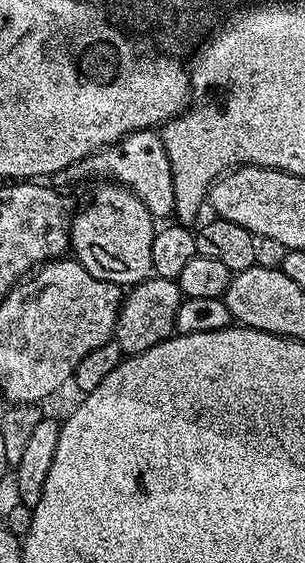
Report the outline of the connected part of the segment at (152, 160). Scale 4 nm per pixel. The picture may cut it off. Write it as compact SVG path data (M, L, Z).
M155 129L130 133L121 141L107 146L106 149L100 150L96 154L91 154L90 157L78 161L70 168L52 176L53 183L58 186L88 178L114 181L117 185L125 186L134 191L146 204L155 219L164 220L160 218L168 215L171 217L175 213L173 170L170 168L170 160L166 154L165 145L162 144L160 135Z

